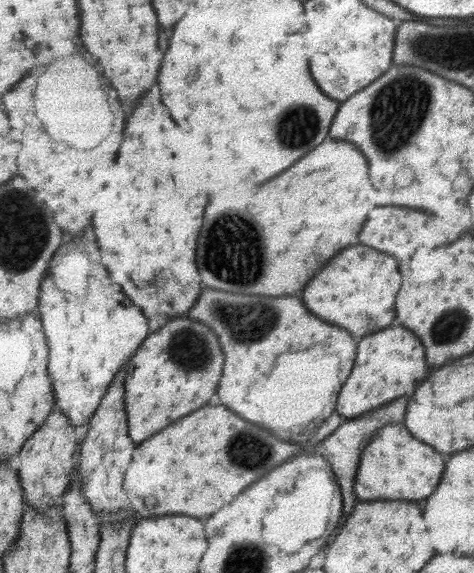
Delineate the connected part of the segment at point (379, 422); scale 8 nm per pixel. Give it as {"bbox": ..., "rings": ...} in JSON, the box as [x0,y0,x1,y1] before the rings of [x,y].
{"bbox":[313,395,413,515],"rings":[[[413,395],[401,397],[399,401],[383,407],[383,409],[375,409],[375,413],[367,413],[367,417],[357,417],[353,421],[343,423],[335,433],[331,434],[331,437],[327,437],[327,440],[323,441],[323,444],[316,445],[313,448],[316,454],[320,454],[324,459],[329,461],[335,472],[338,484],[341,483],[343,499],[345,499],[345,515],[349,515],[353,511],[353,507],[357,505],[357,495],[353,491],[353,483],[355,483],[355,475],[357,475],[357,469],[359,469],[361,453],[365,451],[365,447],[369,445],[369,441],[371,441],[371,437],[373,437],[373,433],[377,429],[381,429],[383,425],[393,425],[393,423],[403,423],[405,421],[407,405],[409,405],[411,397]]]}

